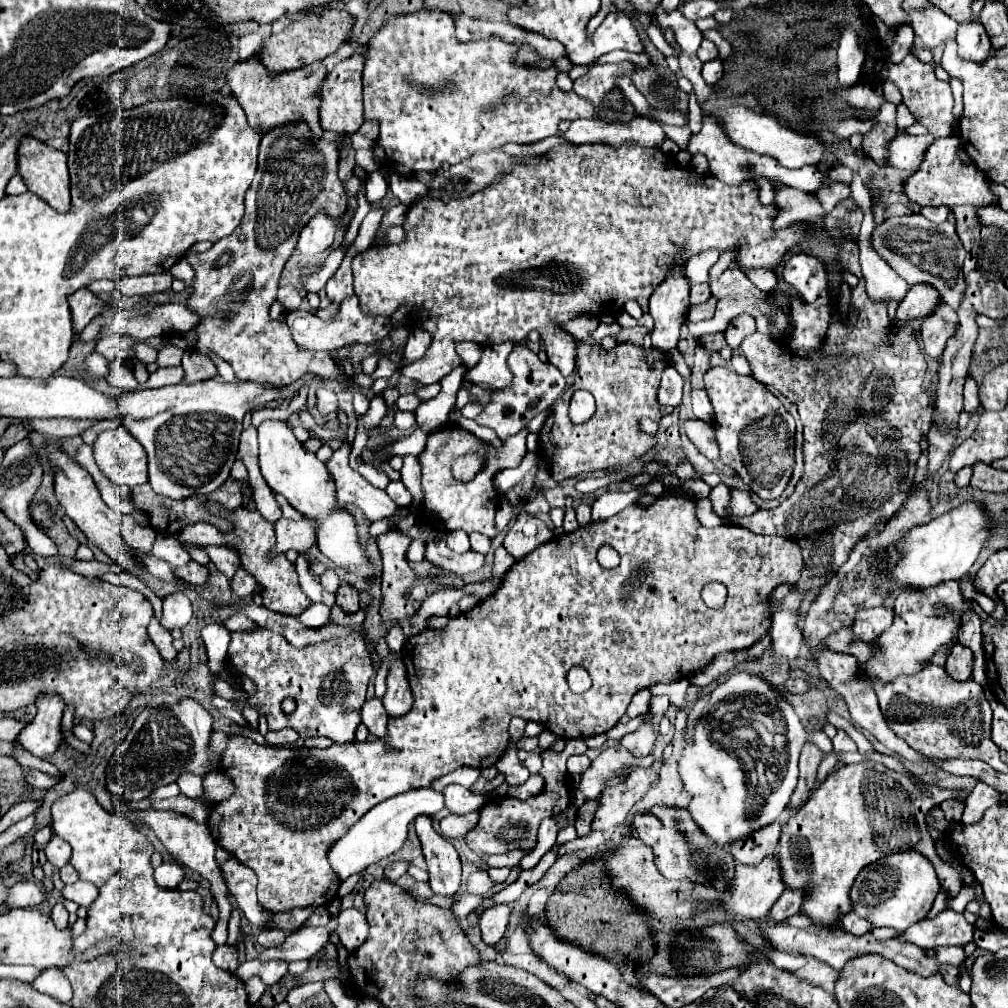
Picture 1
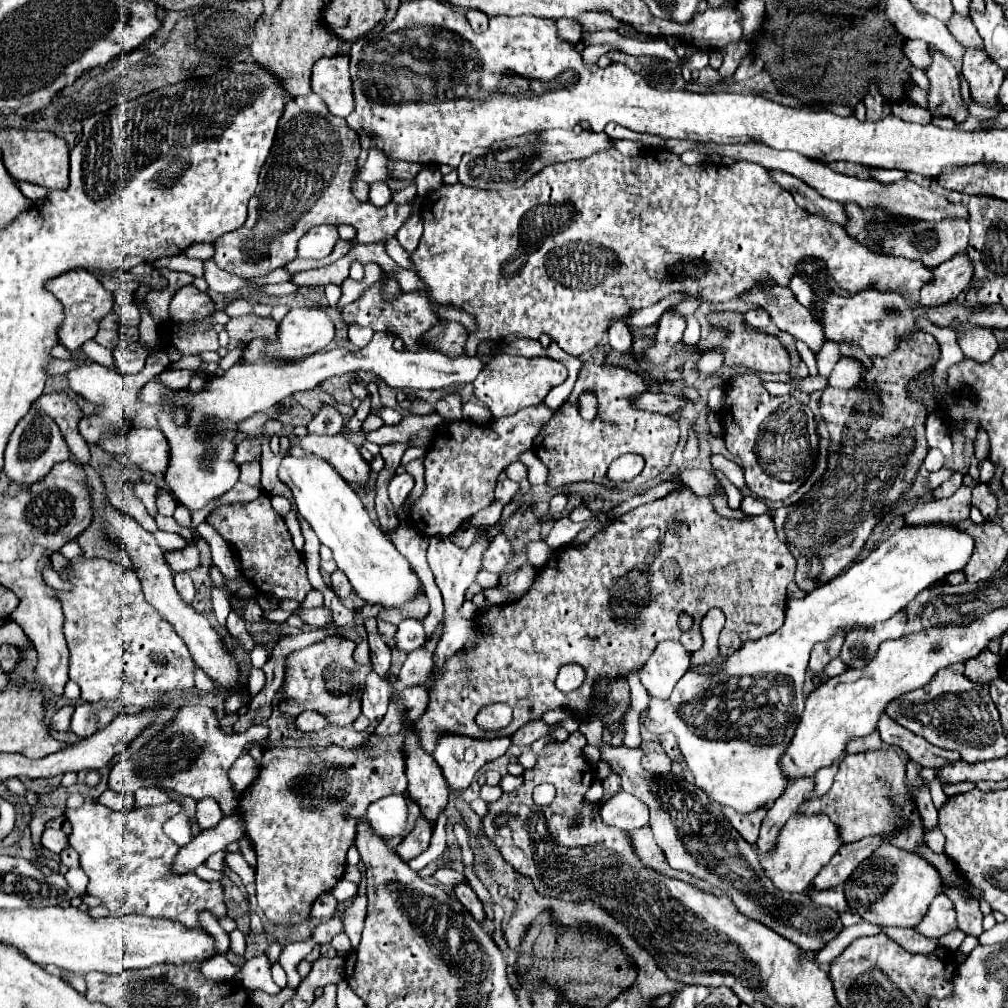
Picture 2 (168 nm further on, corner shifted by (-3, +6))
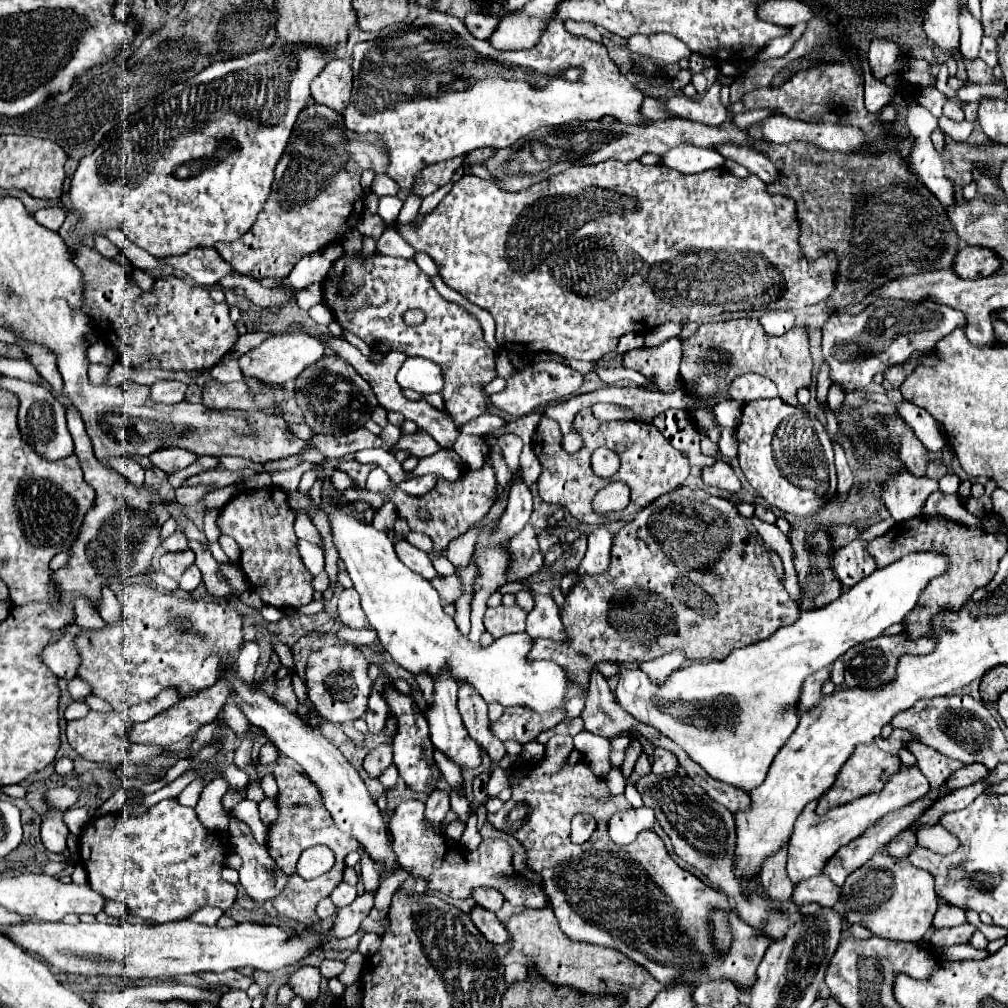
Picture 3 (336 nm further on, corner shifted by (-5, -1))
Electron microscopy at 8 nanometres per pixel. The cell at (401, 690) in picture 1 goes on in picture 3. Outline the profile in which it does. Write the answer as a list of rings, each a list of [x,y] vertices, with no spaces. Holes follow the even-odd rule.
[[[385,744],[371,750],[363,760],[363,768],[369,774],[369,778],[377,778],[389,764],[393,764],[393,754],[391,754],[391,746]]]

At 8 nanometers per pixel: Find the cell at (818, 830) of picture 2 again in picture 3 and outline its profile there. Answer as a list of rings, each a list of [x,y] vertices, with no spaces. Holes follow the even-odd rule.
[[[903,766],[897,774],[893,774],[887,782],[883,792],[877,794],[865,794],[861,798],[851,800],[849,804],[831,808],[827,814],[819,816],[815,814],[815,804],[807,804],[803,808],[803,812],[799,814],[797,822],[795,822],[795,830],[793,836],[789,840],[789,848],[787,848],[787,876],[793,884],[807,880],[811,876],[821,874],[821,868],[825,866],[825,862],[845,844],[849,844],[851,840],[859,838],[869,826],[873,826],[877,820],[881,820],[885,814],[895,812],[899,808],[905,808],[909,804],[913,804],[915,800],[919,800],[921,796],[925,796],[930,790],[930,784],[927,778],[923,776],[923,772],[917,766]]]

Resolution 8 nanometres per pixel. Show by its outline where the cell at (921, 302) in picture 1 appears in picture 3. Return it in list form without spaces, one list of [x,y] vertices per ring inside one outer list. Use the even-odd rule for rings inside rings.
[[[963,246],[953,264],[953,270],[957,272],[957,276],[967,280],[991,276],[999,268],[1001,268],[1001,260],[997,258],[997,254],[981,246]]]

